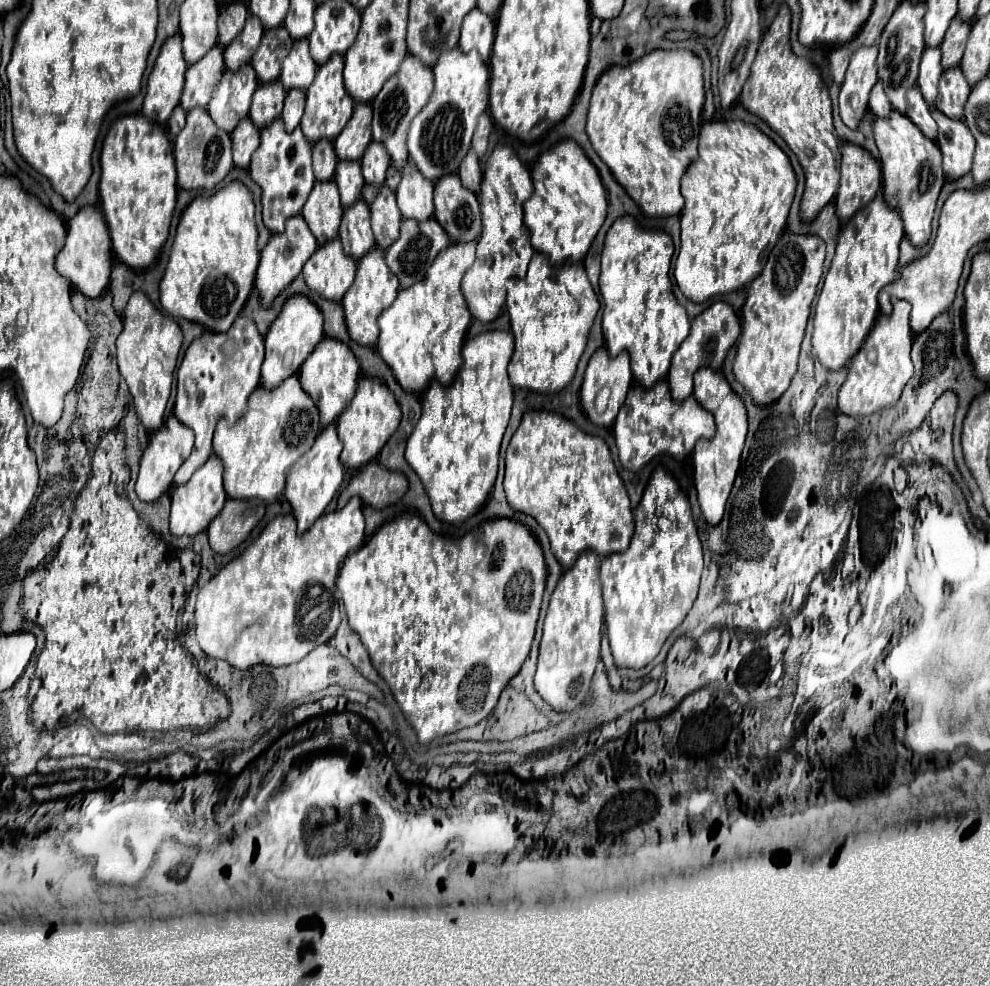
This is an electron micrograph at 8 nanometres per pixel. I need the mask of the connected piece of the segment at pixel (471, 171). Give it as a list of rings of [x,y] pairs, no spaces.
[[[470,150],[470,152],[466,154],[466,158],[462,160],[462,166],[458,168],[458,176],[460,176],[462,184],[464,184],[468,190],[476,192],[476,190],[480,188],[482,170],[480,170],[480,160],[478,160],[478,156],[474,154],[474,150]]]

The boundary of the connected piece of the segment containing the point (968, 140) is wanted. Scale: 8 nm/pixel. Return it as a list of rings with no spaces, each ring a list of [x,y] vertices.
[[[932,110],[934,120],[938,124],[936,142],[944,156],[944,174],[950,180],[956,180],[970,172],[972,154],[974,154],[974,138],[962,120],[946,118],[940,110]]]

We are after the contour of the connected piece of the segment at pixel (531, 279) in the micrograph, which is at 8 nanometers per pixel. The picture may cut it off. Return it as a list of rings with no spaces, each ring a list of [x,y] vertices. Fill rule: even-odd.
[[[534,254],[526,278],[508,282],[506,310],[516,340],[508,378],[514,388],[560,392],[574,378],[576,364],[600,308],[582,268],[582,264],[554,266],[546,254]]]

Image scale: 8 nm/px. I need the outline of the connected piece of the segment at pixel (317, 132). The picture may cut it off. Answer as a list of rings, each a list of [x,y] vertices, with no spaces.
[[[332,54],[330,60],[326,64],[322,64],[318,68],[318,74],[312,82],[312,86],[308,88],[306,92],[306,112],[302,116],[302,132],[306,134],[306,140],[310,142],[316,142],[320,138],[326,138],[326,140],[334,140],[342,128],[346,126],[346,122],[350,120],[352,116],[352,110],[354,110],[354,100],[350,98],[350,94],[346,94],[344,90],[344,82],[342,82],[342,66],[344,66],[344,60],[340,54]]]

